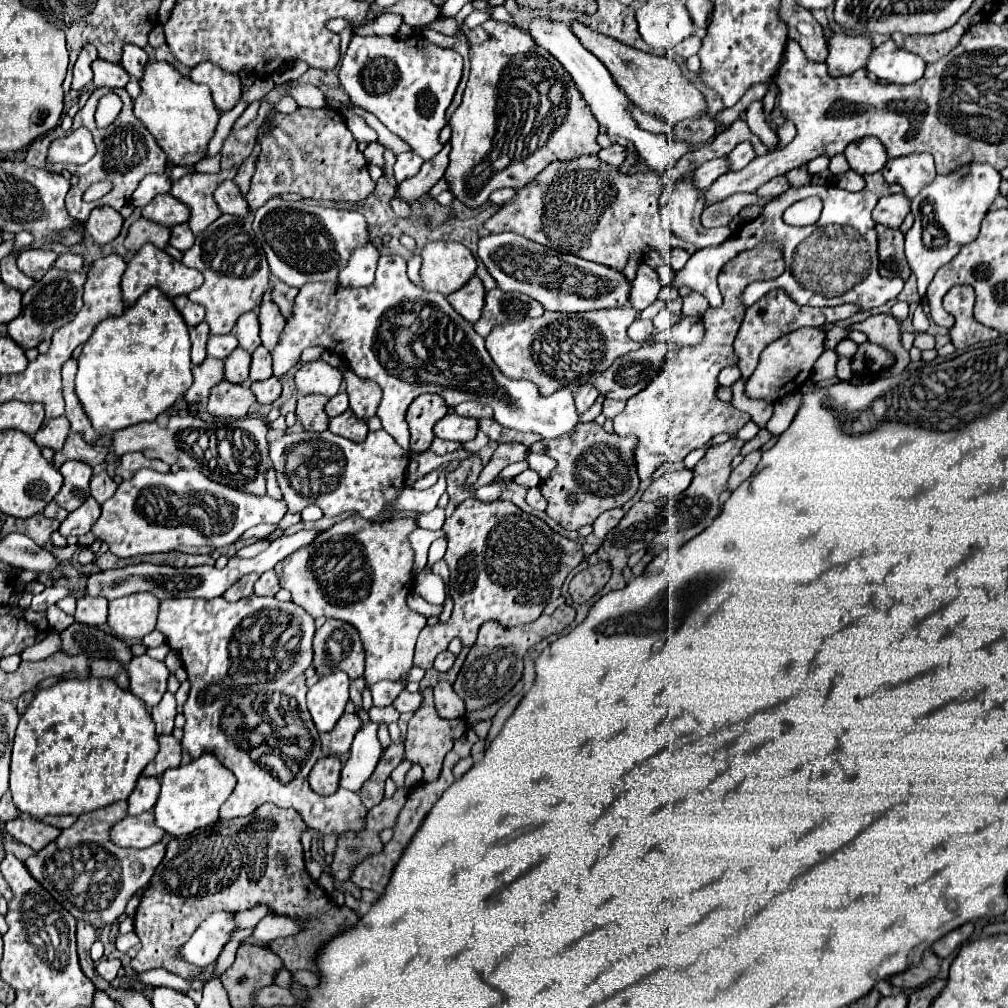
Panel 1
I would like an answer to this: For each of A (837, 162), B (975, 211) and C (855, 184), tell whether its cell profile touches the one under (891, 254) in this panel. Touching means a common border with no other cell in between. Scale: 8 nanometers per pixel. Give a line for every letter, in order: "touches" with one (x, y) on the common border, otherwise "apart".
A: apart
B: touches (905, 254)
C: apart

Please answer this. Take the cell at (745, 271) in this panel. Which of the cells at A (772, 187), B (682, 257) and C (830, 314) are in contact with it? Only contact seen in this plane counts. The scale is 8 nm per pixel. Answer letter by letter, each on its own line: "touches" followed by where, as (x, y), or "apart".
A: apart
B: apart
C: touches (736, 337)

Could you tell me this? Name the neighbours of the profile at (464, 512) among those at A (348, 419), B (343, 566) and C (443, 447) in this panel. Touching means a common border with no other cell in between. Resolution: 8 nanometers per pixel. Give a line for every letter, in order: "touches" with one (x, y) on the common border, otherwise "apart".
A: apart
B: touches (415, 644)
C: apart

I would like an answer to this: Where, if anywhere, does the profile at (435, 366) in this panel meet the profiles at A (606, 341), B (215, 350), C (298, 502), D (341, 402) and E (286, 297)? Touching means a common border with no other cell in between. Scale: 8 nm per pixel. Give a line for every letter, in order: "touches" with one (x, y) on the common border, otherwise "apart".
A: touches (521, 377)
B: apart
C: touches (394, 440)
D: apart
E: touches (293, 303)

